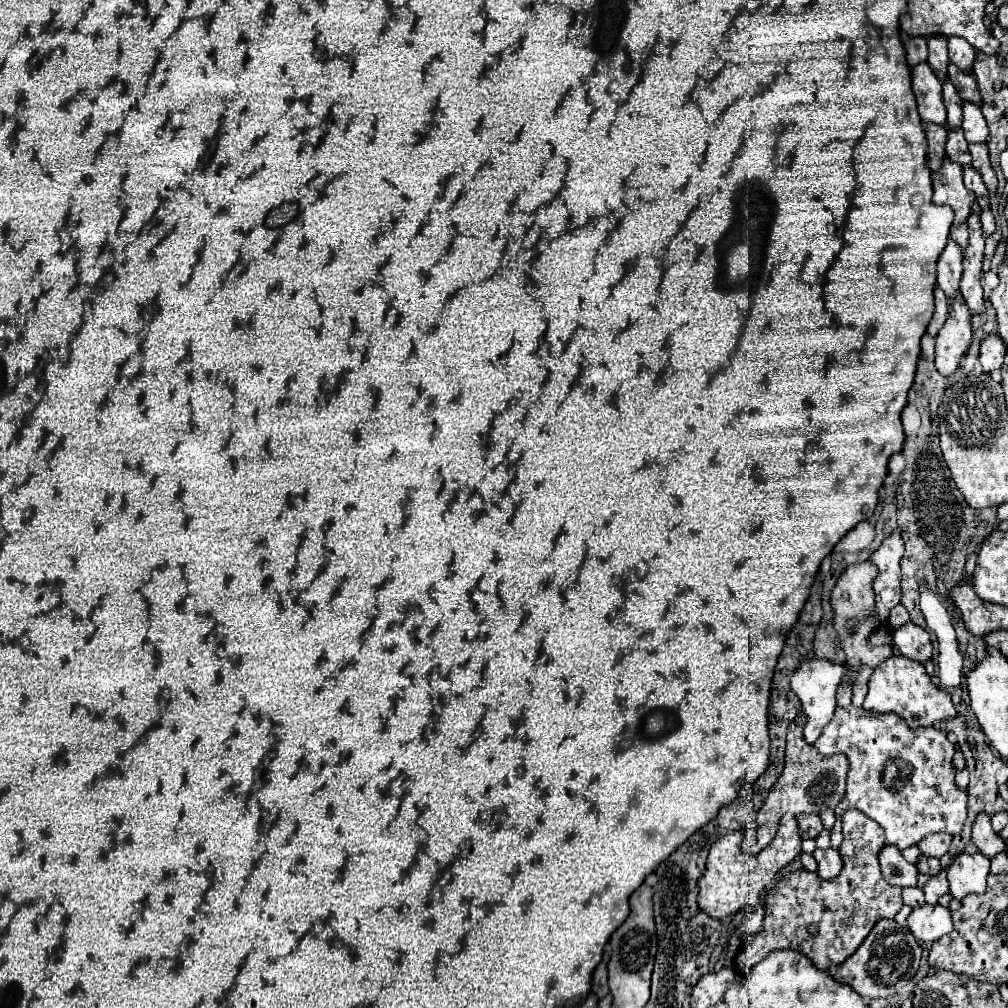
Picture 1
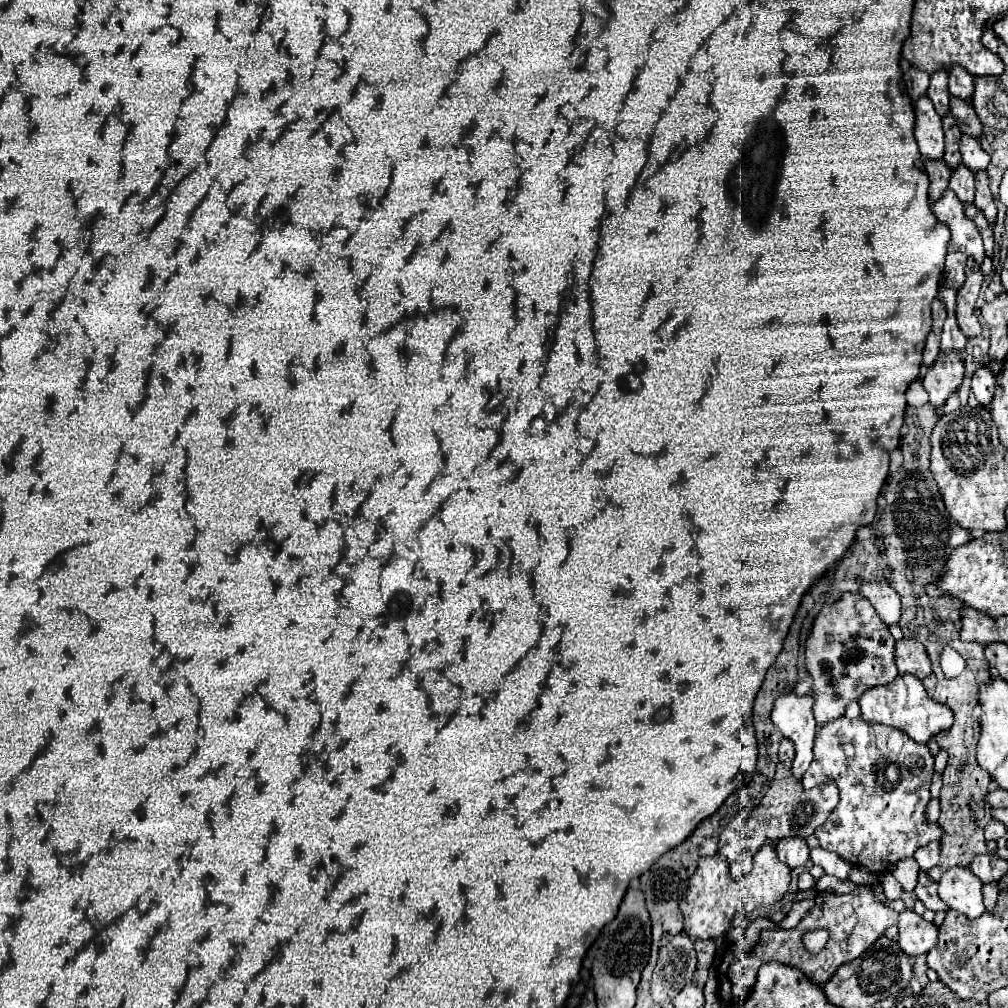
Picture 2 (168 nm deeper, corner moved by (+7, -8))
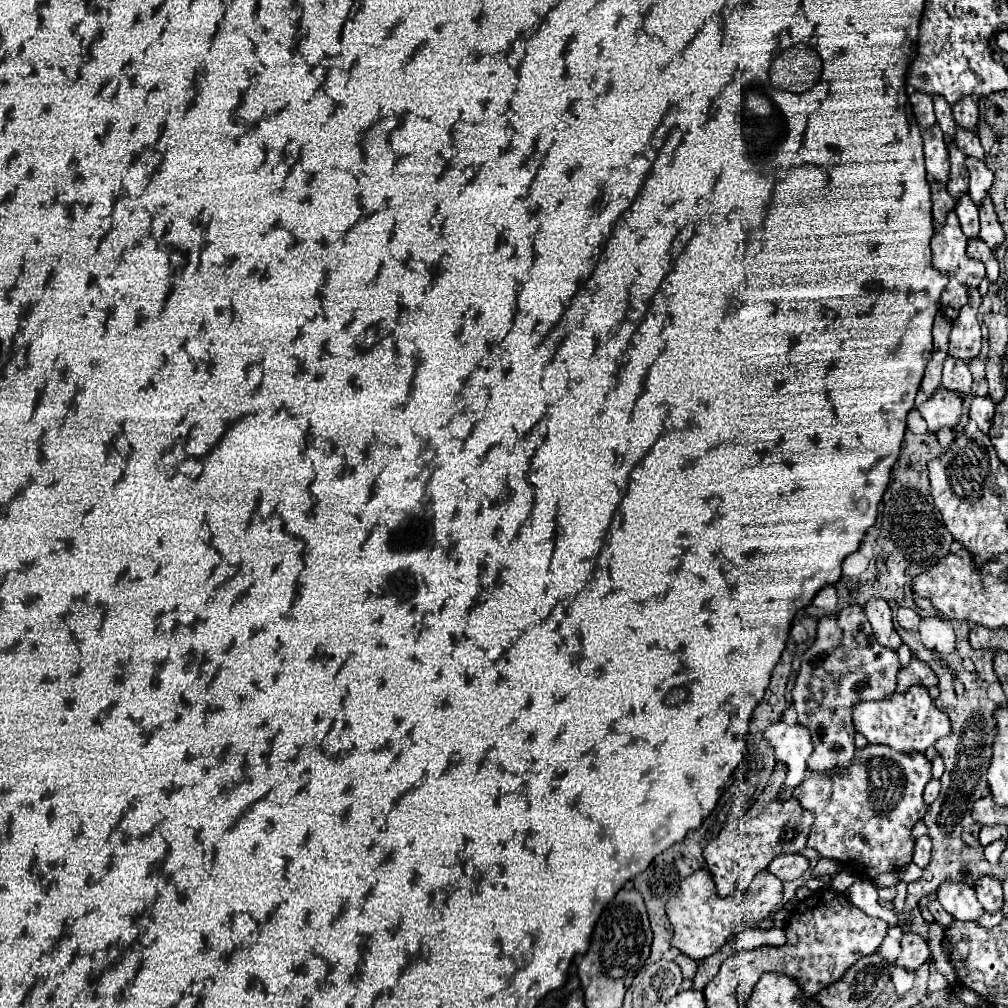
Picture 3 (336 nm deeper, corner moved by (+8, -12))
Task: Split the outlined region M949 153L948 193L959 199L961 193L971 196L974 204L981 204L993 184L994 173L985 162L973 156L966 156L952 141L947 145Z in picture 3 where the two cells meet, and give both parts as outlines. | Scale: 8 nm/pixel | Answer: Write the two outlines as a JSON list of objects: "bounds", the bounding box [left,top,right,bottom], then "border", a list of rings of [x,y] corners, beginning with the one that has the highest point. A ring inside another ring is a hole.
[{"bounds":[946,141,969,199],"border":[[[953,141],[947,147],[949,153],[949,179],[946,190],[954,199],[959,199],[961,193],[967,193],[969,183],[969,172],[965,164],[966,155],[960,151],[960,148]]]},{"bounds":[966,156,994,204],"border":[[[966,156],[966,168],[969,172],[967,194],[971,196],[974,204],[981,204],[982,199],[988,195],[988,190],[993,184],[994,173],[985,162],[973,156]]]}]

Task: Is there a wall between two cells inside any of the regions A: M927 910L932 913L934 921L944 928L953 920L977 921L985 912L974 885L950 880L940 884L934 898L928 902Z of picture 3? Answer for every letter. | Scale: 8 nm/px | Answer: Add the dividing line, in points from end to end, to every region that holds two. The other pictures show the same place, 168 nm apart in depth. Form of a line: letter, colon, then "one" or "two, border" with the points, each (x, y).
A: two, border (934, 898), (943, 908), (954, 919)

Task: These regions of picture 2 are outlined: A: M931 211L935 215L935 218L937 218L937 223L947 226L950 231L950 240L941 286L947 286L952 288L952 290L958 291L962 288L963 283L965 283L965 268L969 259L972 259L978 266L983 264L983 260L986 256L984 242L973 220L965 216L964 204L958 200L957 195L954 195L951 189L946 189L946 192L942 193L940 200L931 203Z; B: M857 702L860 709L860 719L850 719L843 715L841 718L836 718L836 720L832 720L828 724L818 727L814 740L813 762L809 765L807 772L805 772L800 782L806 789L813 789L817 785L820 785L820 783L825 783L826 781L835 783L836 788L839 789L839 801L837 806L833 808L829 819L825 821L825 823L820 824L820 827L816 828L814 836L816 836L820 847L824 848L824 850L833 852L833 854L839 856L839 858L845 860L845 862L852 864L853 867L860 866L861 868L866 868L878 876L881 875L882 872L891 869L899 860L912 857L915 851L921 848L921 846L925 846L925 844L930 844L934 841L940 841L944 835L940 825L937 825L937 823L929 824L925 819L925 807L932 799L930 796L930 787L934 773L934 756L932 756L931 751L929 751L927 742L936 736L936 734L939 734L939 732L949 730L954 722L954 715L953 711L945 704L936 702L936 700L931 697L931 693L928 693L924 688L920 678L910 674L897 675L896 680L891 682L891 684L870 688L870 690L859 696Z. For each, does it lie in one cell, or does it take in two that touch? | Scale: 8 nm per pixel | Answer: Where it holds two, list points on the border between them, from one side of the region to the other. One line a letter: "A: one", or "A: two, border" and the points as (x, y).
A: one
B: two, border (859, 719), (896, 727), (912, 739), (926, 745)

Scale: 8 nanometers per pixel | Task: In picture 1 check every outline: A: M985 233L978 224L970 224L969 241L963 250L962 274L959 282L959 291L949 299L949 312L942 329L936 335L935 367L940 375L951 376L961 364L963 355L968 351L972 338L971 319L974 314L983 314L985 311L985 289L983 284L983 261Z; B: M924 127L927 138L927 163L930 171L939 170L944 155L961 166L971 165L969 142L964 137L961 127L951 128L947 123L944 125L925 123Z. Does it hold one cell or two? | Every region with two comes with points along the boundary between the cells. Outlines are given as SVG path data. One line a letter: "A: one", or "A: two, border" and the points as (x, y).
A: two, border (960, 291), (965, 303), (972, 315)
B: two, border (944, 125), (943, 128), (946, 132), (944, 150), (946, 154)

